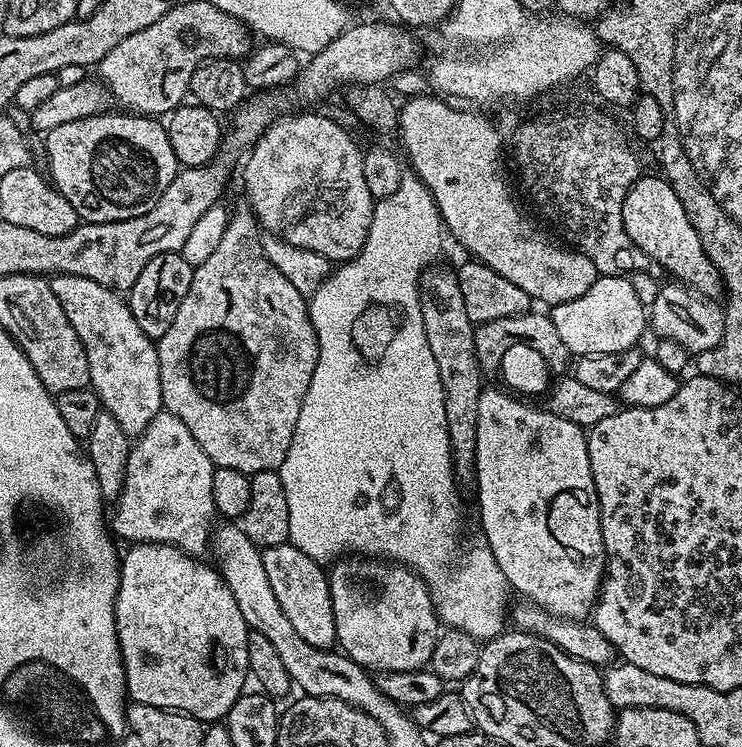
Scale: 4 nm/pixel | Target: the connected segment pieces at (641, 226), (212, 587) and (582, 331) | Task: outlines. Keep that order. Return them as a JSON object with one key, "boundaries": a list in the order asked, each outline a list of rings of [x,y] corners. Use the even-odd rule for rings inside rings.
{"boundaries":[[[[641,175],[634,186],[630,186],[626,202],[622,202],[622,222],[626,226],[626,234],[630,234],[632,241],[648,255],[653,265],[661,264],[672,275],[669,277],[695,290],[701,297],[719,297],[722,292],[719,270],[714,262],[710,262],[706,250],[702,250],[702,242],[694,226],[690,226],[690,218],[686,218],[686,210],[682,210],[678,194],[674,194],[663,175],[655,175]]],[[[134,544],[127,549],[128,553],[123,553],[120,562],[120,585],[116,591],[116,633],[118,634],[118,642],[120,643],[120,657],[124,663],[124,686],[126,689],[126,696],[131,703],[145,704],[146,706],[154,706],[155,708],[167,708],[173,712],[184,712],[187,716],[193,716],[201,722],[220,722],[228,715],[228,711],[234,706],[234,702],[245,691],[244,679],[249,679],[250,673],[248,671],[248,634],[249,627],[246,621],[242,618],[242,610],[238,610],[238,602],[234,602],[234,594],[230,594],[230,590],[224,585],[224,580],[221,578],[219,571],[215,567],[200,564],[201,562],[197,557],[190,556],[188,553],[183,552],[181,548],[175,548],[173,544]]],[[[597,275],[594,286],[590,286],[582,298],[551,305],[550,315],[554,327],[573,357],[614,354],[641,343],[639,340],[644,328],[646,332],[646,304],[640,301],[632,282],[627,276]]]]}

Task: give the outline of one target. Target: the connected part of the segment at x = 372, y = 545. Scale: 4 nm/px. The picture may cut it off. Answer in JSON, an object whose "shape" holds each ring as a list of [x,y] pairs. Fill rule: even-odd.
{"shape":[[[404,171],[402,186],[398,186],[397,192],[390,194],[390,198],[375,201],[370,230],[362,250],[353,260],[345,260],[339,267],[332,270],[328,279],[321,282],[317,292],[308,300],[308,313],[316,331],[320,353],[318,362],[314,366],[314,374],[310,378],[310,386],[304,395],[298,422],[294,426],[290,450],[280,463],[278,471],[282,478],[282,490],[286,490],[286,506],[290,506],[288,539],[295,548],[302,550],[302,554],[321,562],[335,562],[345,554],[359,554],[405,565],[418,573],[428,585],[428,593],[432,595],[432,602],[436,606],[436,615],[443,623],[445,620],[448,628],[457,628],[476,640],[487,642],[505,631],[506,613],[510,608],[510,599],[508,600],[510,589],[508,580],[502,574],[494,554],[486,546],[470,549],[461,558],[457,568],[452,565],[452,559],[456,556],[456,539],[460,536],[460,500],[456,497],[458,481],[452,469],[442,378],[438,378],[438,362],[434,362],[430,342],[426,342],[426,326],[422,326],[420,277],[439,261],[436,259],[444,248],[444,240],[446,241],[446,229],[430,190],[419,180],[415,172]]]}

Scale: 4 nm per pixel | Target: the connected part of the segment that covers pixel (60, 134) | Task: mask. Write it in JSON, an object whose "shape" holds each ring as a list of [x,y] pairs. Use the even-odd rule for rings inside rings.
{"shape":[[[139,114],[112,115],[65,122],[46,133],[50,179],[81,221],[90,224],[138,218],[154,210],[178,171],[168,129],[159,119]]]}

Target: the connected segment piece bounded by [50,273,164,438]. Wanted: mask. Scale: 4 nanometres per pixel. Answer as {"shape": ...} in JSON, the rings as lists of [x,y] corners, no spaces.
{"shape":[[[58,273],[51,277],[50,283],[54,298],[58,298],[62,310],[66,310],[66,318],[70,318],[70,326],[74,326],[86,350],[86,362],[90,366],[90,387],[98,394],[103,411],[114,414],[114,418],[118,418],[118,426],[122,426],[130,438],[141,436],[164,406],[157,341],[151,340],[142,326],[138,326],[127,299],[121,293],[76,274]]]}

